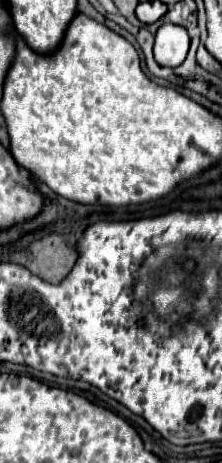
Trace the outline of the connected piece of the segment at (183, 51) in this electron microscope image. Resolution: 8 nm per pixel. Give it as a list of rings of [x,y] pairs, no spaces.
[[[163,24],[155,36],[155,60],[159,66],[179,66],[187,58],[189,34],[183,26]]]

